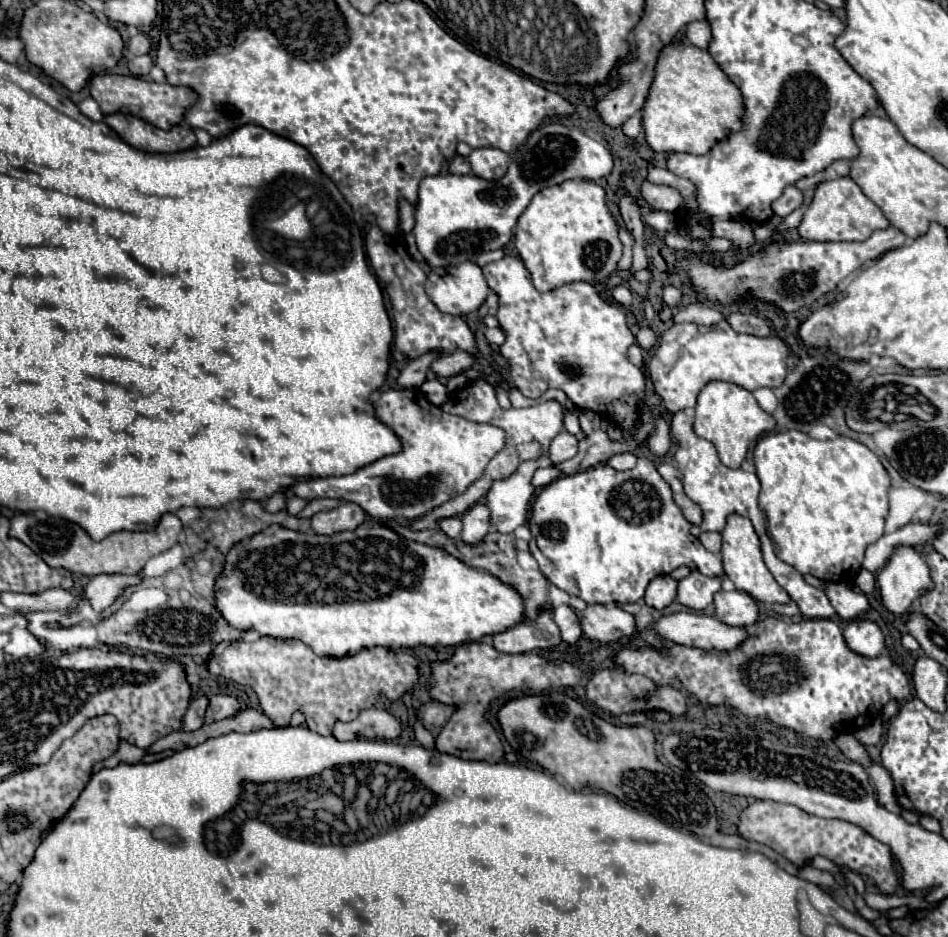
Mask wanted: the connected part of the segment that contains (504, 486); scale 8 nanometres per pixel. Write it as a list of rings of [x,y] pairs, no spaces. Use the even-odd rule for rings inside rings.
[[[548,456],[522,462],[510,478],[496,480],[490,486],[486,494],[486,506],[490,508],[490,524],[494,530],[506,534],[514,532],[526,522],[528,504],[534,494],[534,486],[530,484],[530,480],[538,468],[550,464],[552,462]]]

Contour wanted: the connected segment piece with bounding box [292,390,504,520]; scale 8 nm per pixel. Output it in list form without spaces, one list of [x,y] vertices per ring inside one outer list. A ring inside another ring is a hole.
[[[388,390],[374,402],[374,410],[376,418],[400,438],[402,450],[362,466],[354,474],[294,482],[294,496],[308,502],[314,498],[338,498],[356,502],[362,506],[362,510],[378,520],[414,520],[438,508],[442,502],[462,494],[462,490],[466,490],[474,480],[482,476],[482,470],[490,458],[504,446],[504,434],[496,426],[476,424],[446,414],[416,390]]]

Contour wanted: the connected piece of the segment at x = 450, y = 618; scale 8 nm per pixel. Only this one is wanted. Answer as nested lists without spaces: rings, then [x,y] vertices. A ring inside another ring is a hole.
[[[364,522],[354,532],[338,532],[332,536],[320,536],[314,532],[294,532],[284,526],[270,526],[268,530],[252,536],[250,540],[238,542],[226,556],[226,564],[222,570],[222,576],[218,578],[218,590],[216,590],[216,602],[218,610],[222,610],[222,616],[230,622],[230,626],[238,630],[258,630],[262,636],[274,636],[274,638],[296,638],[308,644],[318,656],[332,656],[342,658],[350,654],[358,654],[364,648],[384,646],[384,648],[416,648],[416,646],[458,646],[466,642],[480,640],[486,634],[498,634],[506,632],[508,628],[518,626],[524,620],[524,602],[522,596],[496,576],[484,570],[476,570],[454,558],[442,548],[432,548],[428,544],[420,544],[408,538],[398,536],[394,530],[380,522]]]

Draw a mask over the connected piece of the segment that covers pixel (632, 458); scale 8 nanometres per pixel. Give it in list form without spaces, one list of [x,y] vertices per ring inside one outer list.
[[[624,452],[624,454],[614,454],[614,456],[608,460],[608,464],[610,464],[612,468],[616,468],[616,470],[630,470],[630,468],[636,464],[636,460],[638,460],[636,454]]]

